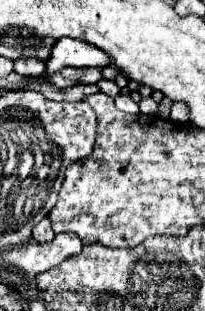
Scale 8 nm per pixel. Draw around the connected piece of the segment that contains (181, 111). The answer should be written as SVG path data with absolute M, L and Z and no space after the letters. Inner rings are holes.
M175 101L173 107L171 107L169 119L175 121L175 123L189 123L189 107L187 107L187 103Z

